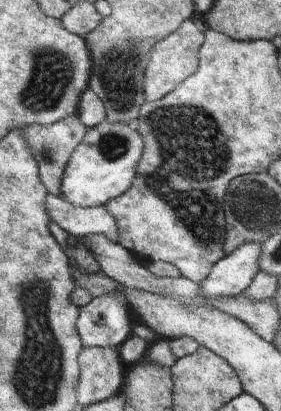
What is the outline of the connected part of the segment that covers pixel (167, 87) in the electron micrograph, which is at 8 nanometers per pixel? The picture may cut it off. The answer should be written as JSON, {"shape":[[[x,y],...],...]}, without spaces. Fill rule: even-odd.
{"shape":[[[191,19],[185,20],[176,32],[160,39],[149,50],[148,64],[143,78],[145,100],[152,102],[170,94],[185,78],[193,75],[199,65],[199,48],[205,41],[204,33]]]}

